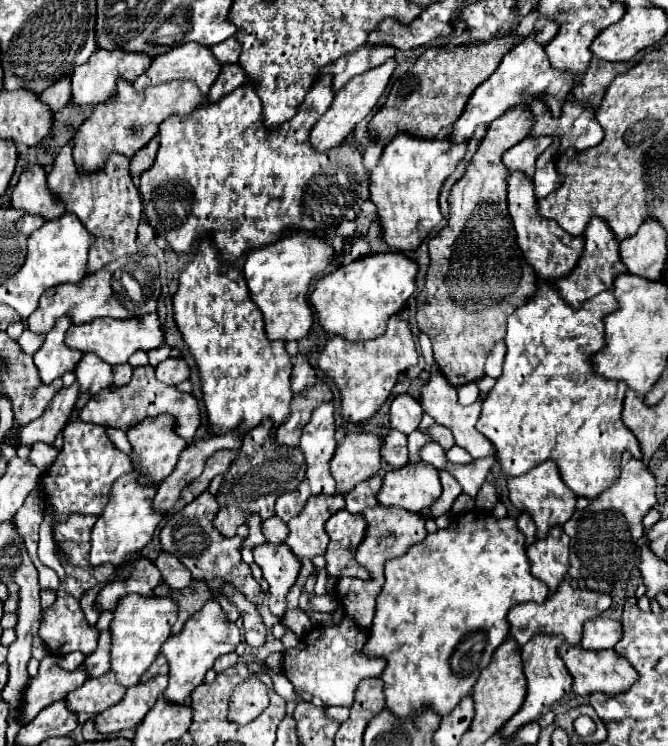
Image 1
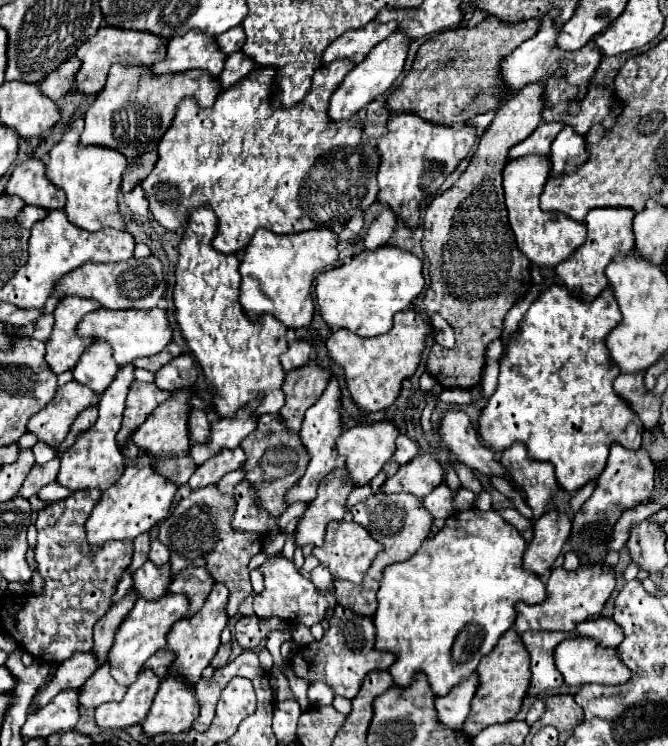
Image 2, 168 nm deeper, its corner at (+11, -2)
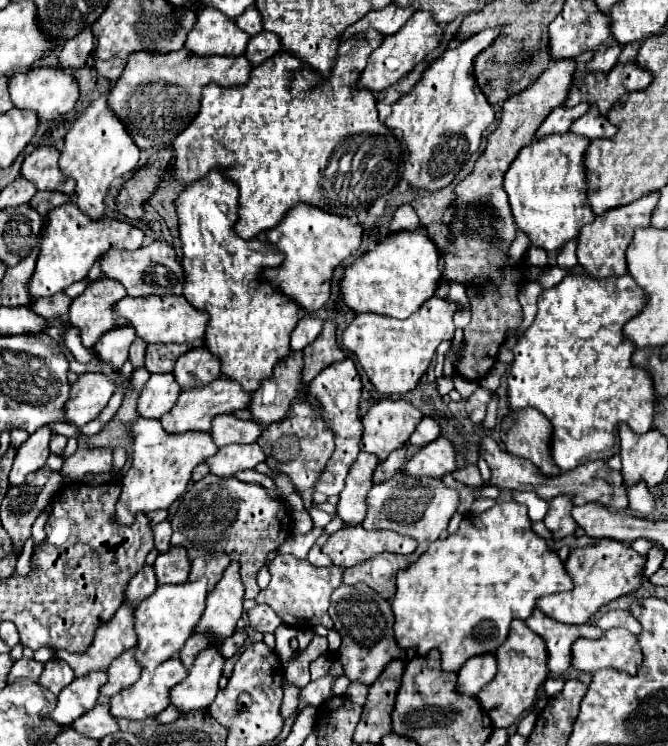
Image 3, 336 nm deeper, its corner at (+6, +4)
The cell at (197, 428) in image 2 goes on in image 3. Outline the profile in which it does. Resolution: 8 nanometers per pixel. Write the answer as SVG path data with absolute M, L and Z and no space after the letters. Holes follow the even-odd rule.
M217 416L213 420L211 436L217 446L227 446L227 444L253 444L259 440L263 428L255 422L245 422L235 416Z

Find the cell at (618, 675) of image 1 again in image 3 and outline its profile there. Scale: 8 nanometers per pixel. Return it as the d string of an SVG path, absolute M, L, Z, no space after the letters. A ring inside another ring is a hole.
M625 628L605 632L601 640L579 638L573 644L573 668L583 672L597 672L601 668L615 668L635 674L643 660L637 636Z

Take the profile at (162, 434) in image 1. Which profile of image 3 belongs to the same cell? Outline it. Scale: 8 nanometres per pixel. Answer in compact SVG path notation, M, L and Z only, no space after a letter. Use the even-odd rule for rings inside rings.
M217 378L217 382L211 382L209 386L203 388L191 388L191 390L183 390L179 394L177 404L173 406L171 412L167 412L161 418L161 424L167 432L177 434L177 432L189 432L189 430L201 430L201 432L211 432L211 420L219 414L233 414L237 410L245 410L249 408L251 402L251 394L245 392L239 382L233 382L231 378Z

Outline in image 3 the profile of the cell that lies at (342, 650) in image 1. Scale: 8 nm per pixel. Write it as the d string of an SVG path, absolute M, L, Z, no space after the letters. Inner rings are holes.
M359 582L359 584L341 584L333 594L331 600L345 600L345 614L337 614L333 605L330 606L328 612L334 621L335 627L339 630L343 628L343 644L339 648L339 656L335 660L343 662L345 666L345 676L351 682L363 682L363 684L373 684L381 672L385 670L385 666L395 660L395 658L413 658L415 650L403 650L397 646L395 636L393 636L393 610L389 600L381 598L373 588L369 588L367 584ZM359 604L359 606L357 606ZM345 618L345 622L340 620ZM342 623L345 626L342 626Z

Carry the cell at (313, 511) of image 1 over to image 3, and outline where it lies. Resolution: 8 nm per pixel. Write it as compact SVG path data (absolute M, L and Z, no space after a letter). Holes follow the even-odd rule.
M361 452L349 470L345 490L337 504L337 514L345 520L347 526L357 526L367 514L367 494L373 486L373 472L379 464L379 458L369 452Z

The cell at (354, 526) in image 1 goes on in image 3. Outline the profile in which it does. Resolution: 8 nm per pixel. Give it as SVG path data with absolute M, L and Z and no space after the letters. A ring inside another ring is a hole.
M359 524L335 532L329 538L329 542L323 546L323 552L331 558L335 566L349 568L381 552L411 554L415 548L417 542L409 536L401 536L397 532L387 532L387 530L369 532Z

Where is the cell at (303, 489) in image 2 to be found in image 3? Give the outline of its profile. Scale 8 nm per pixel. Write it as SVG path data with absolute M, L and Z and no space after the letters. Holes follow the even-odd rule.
M345 358L341 362L333 362L325 370L321 370L321 374L317 374L317 378L309 384L307 396L315 398L321 404L323 418L335 434L335 452L331 454L325 470L321 472L317 484L315 484L315 490L323 492L327 496L339 494L345 488L347 472L361 452L359 450L359 442L361 442L361 434L363 434L363 424L361 424L361 416L359 416L361 388L363 388L363 384L361 384L359 372L355 368L355 362L351 358Z

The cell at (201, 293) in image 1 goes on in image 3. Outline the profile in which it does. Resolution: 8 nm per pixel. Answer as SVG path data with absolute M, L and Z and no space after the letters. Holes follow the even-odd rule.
M217 168L185 186L175 200L175 208L187 276L183 296L211 316L205 344L221 358L221 372L239 382L245 392L253 392L289 352L289 336L299 320L299 304L261 280L265 268L281 266L283 254L259 238L243 240L235 234L239 190Z

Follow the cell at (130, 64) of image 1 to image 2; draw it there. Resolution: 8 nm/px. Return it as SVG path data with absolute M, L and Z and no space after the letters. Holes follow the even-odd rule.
M100 28L92 40L82 44L76 52L82 66L76 72L76 86L84 94L98 94L104 88L108 70L112 64L124 66L152 66L164 60L164 48L168 40L160 40L156 36L148 36L148 32L120 32L120 28Z

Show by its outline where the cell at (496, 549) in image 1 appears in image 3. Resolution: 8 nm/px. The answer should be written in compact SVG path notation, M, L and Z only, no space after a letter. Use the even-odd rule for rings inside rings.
M497 502L483 514L463 518L455 534L433 542L409 570L401 570L397 576L397 592L391 600L395 640L401 648L417 648L419 656L439 648L441 666L457 672L467 658L497 650L507 638L511 620L527 620L541 596L565 590L573 590L573 580L557 552L549 550L547 542L531 530L527 508L517 502Z

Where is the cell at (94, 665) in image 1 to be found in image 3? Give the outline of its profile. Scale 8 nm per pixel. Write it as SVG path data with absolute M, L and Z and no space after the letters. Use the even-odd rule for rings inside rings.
M145 564L129 582L127 586L127 602L133 602L135 606L141 602L141 598L147 598L149 594L153 594L153 590L157 588L157 578L155 578L155 570L153 566Z

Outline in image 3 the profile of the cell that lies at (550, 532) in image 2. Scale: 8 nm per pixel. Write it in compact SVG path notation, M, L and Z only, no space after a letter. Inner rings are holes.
M557 496L549 502L549 512L543 522L553 532L553 540L561 540L575 532L577 522L571 516L571 508L573 508L571 496Z

